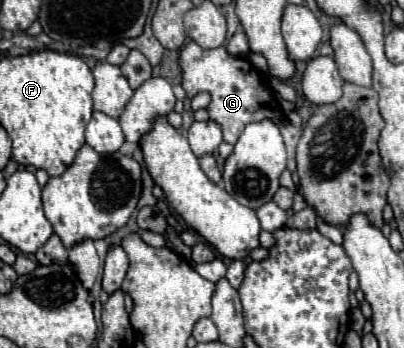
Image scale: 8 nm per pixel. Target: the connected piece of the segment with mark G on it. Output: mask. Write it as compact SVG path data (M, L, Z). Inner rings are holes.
M194 41L186 43L180 49L180 67L182 67L182 87L186 91L188 97L194 97L196 93L210 93L212 101L208 105L208 113L212 121L218 121L222 125L222 133L224 133L224 141L228 143L236 143L242 129L250 123L250 121L262 121L262 119L272 119L274 123L282 125L284 117L278 109L276 101L268 101L268 103L256 103L258 97L258 85L264 85L264 79L250 63L248 59L240 59L240 57L232 57L226 47L216 47L216 49L202 49L198 47ZM250 79L260 79L258 83L250 85Z

